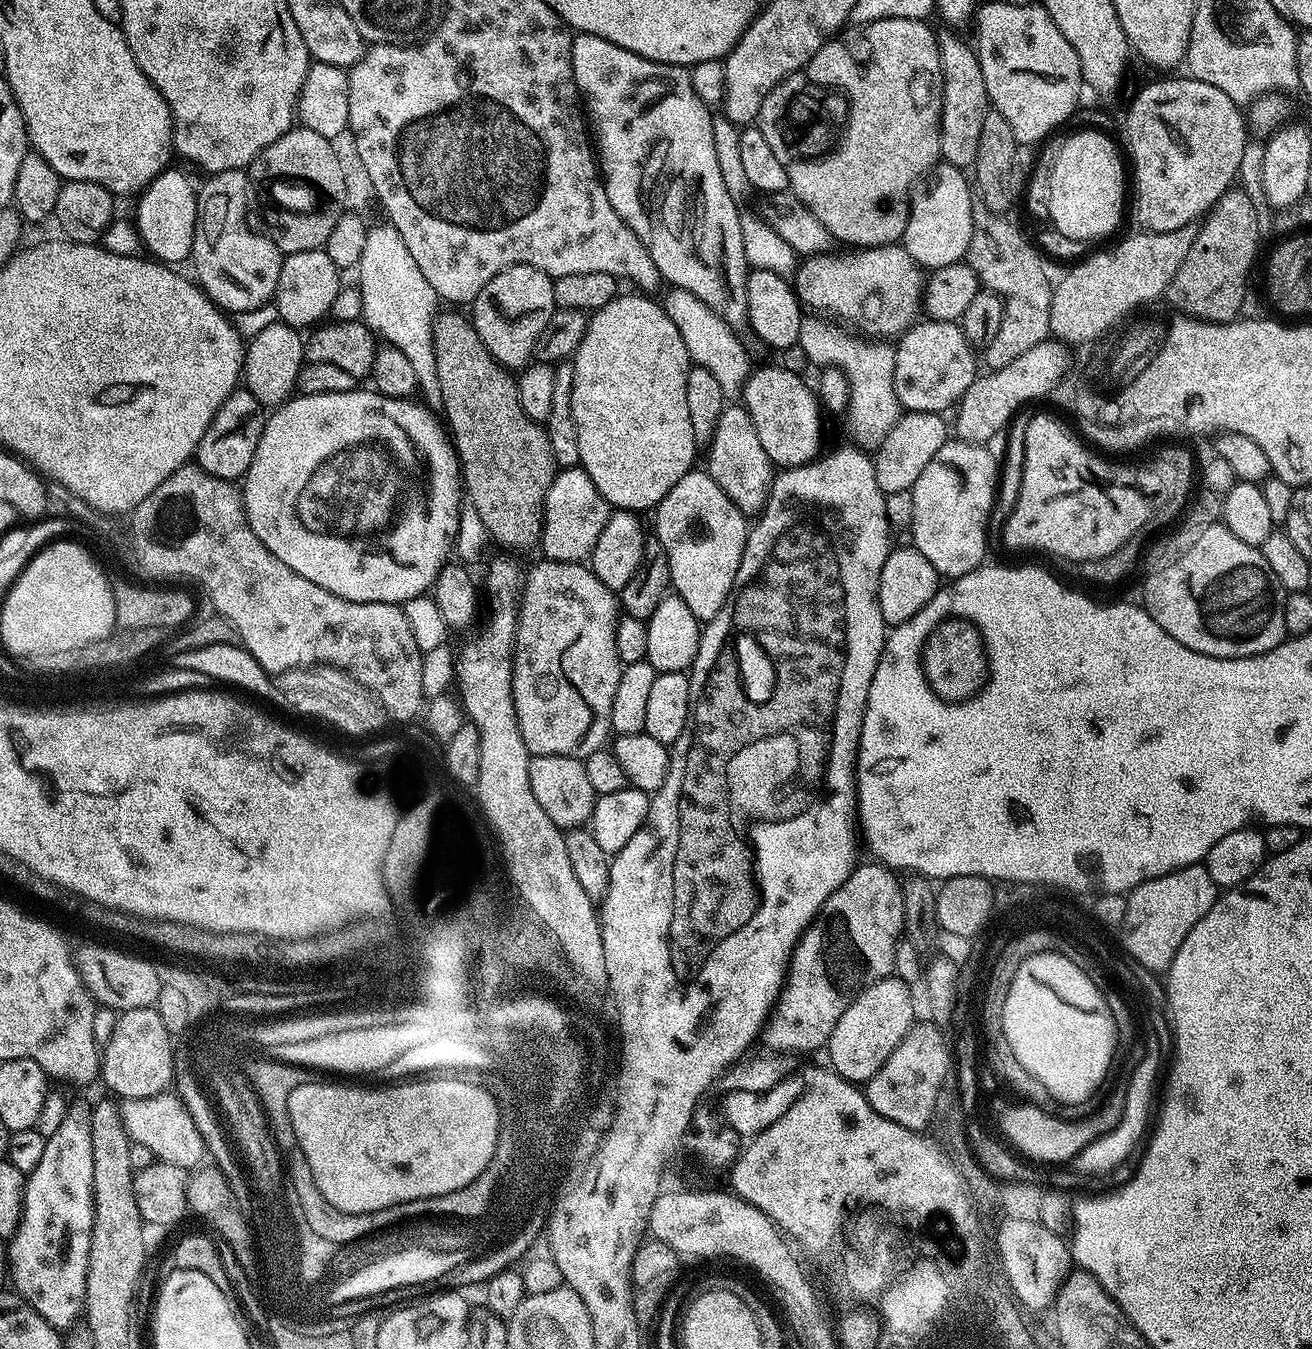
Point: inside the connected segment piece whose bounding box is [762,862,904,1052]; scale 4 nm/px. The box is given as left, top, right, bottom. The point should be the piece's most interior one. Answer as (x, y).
(851, 943)

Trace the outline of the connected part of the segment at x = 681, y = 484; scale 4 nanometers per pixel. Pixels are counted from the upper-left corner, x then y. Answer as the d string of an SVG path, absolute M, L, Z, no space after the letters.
M693 470L678 478L670 486L670 494L656 505L654 515L654 535L662 542L666 558L670 558L671 591L690 606L690 614L696 620L712 620L734 586L742 550L746 550L749 517L730 502L722 486L704 470Z

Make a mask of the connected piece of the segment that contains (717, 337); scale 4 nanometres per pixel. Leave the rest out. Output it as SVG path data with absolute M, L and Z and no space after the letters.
M671 289L664 301L664 309L668 317L678 328L682 340L686 343L689 359L702 369L710 371L722 389L725 401L736 402L743 397L745 384L752 373L750 358L740 342L739 336L724 320L700 299L689 291Z

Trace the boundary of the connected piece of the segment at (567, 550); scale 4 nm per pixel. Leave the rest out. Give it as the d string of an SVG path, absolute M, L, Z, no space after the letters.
M577 466L557 471L544 503L544 529L539 542L539 547L544 548L543 555L558 562L579 564L587 561L609 515L610 505L606 498L602 498L602 494L598 494L598 486L594 486L583 468Z

